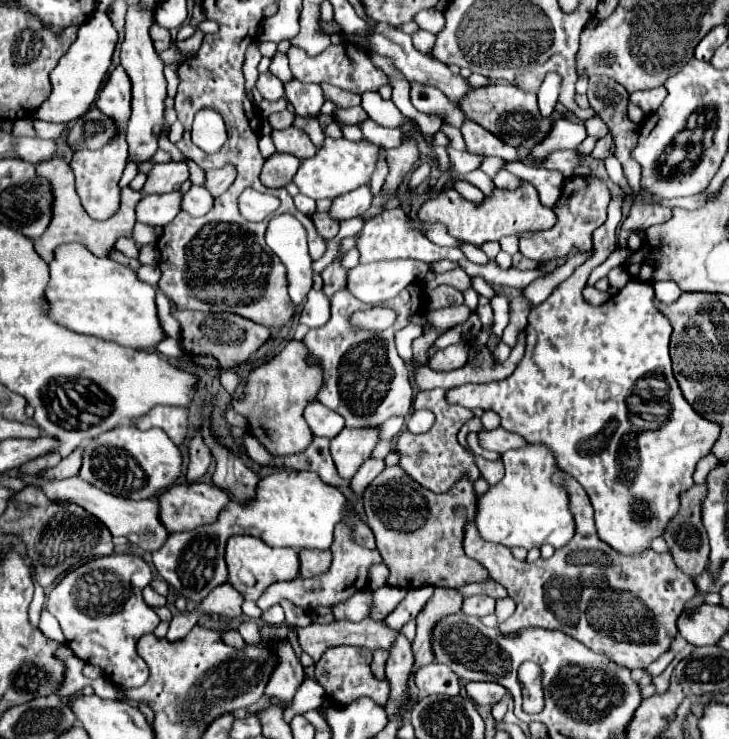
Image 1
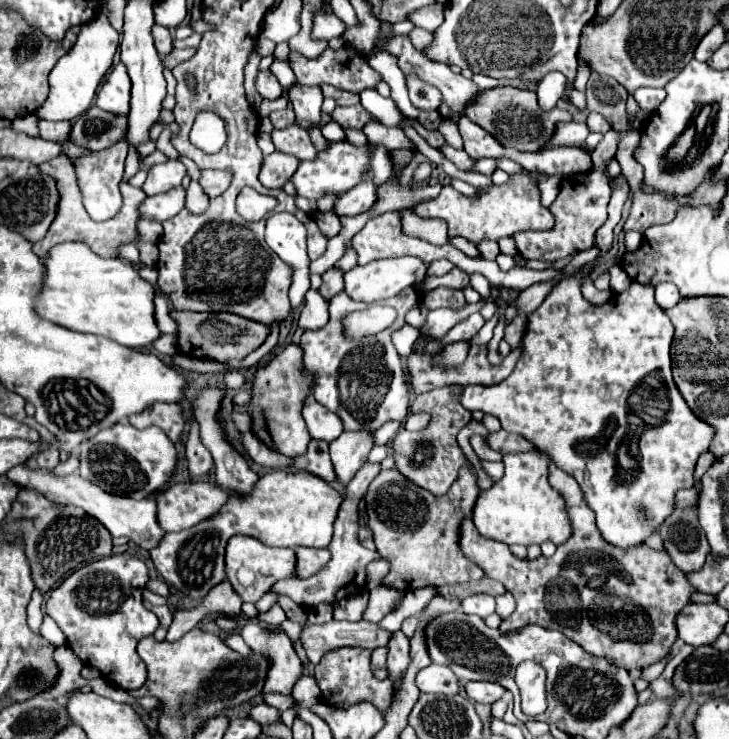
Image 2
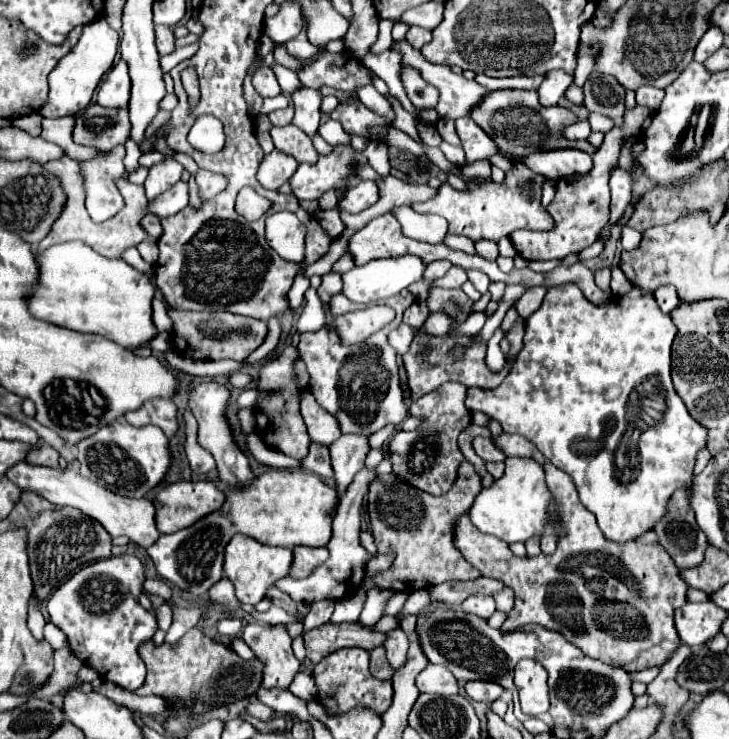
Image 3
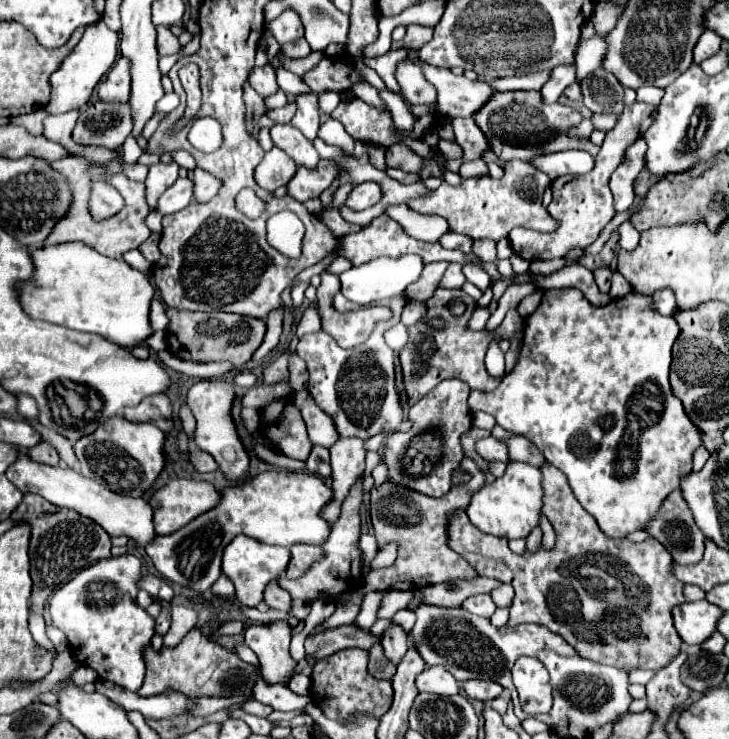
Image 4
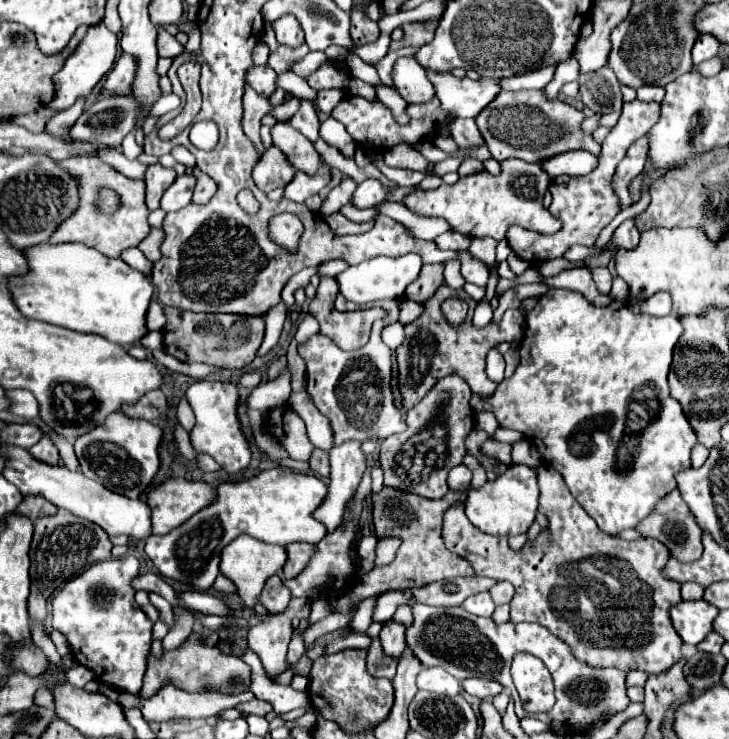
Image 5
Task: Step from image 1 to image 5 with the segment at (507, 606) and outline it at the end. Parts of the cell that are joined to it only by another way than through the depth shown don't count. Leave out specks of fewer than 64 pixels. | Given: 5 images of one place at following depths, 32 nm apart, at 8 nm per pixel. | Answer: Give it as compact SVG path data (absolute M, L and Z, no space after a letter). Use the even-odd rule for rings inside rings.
M498 582L496 588L492 588L492 600L496 604L510 604L512 596L514 596L514 588L510 582Z

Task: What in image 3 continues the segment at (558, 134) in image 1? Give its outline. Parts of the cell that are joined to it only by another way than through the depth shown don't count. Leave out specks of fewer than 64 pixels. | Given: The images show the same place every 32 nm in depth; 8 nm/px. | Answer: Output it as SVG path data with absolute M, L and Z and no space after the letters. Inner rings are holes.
M584 120L584 122L574 122L570 126L566 126L562 130L562 138L568 140L568 142L580 142L580 140L586 140L590 134L590 124Z

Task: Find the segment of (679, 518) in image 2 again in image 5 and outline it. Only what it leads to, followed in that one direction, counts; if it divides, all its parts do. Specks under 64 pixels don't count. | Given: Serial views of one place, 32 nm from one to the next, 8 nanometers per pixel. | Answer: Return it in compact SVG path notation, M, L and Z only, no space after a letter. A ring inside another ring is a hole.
M678 490L664 496L664 500L656 504L656 512L652 512L652 516L648 516L648 520L644 520L644 524L636 530L642 532L644 536L660 540L670 550L670 554L680 562L696 562L702 556L702 532Z

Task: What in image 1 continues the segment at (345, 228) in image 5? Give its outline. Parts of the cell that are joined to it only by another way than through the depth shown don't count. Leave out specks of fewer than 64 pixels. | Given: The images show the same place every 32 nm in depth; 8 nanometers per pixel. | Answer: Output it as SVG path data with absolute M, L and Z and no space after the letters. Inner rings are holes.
M314 214L312 216L312 222L314 222L314 226L316 226L316 232L326 240L326 242L330 242L336 234L332 234L332 232L338 232L338 224L328 216L328 214ZM332 226L336 226L336 228L332 228ZM326 232L330 232L330 234L326 234Z

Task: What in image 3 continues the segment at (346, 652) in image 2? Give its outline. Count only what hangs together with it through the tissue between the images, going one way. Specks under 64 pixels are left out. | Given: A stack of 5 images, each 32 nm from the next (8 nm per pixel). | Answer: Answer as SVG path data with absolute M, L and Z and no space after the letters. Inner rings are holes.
M342 648L324 656L314 668L314 680L318 686L318 702L334 712L348 712L356 706L370 706L384 714L392 704L392 682L378 680L368 670L370 652L362 648Z

